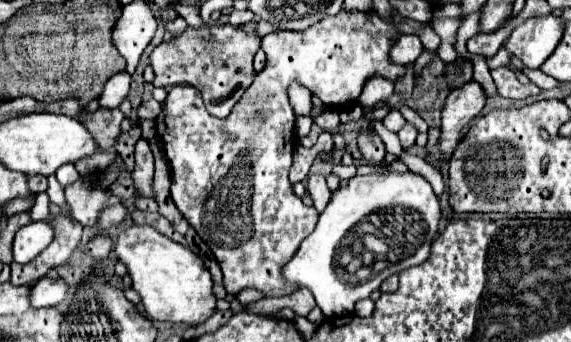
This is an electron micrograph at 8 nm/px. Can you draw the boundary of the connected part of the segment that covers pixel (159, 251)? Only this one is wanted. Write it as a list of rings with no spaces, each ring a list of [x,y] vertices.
[[[132,224],[118,234],[114,252],[128,268],[132,288],[140,294],[142,306],[152,320],[202,324],[214,314],[216,298],[212,294],[210,272],[190,248],[158,234],[156,228]]]

